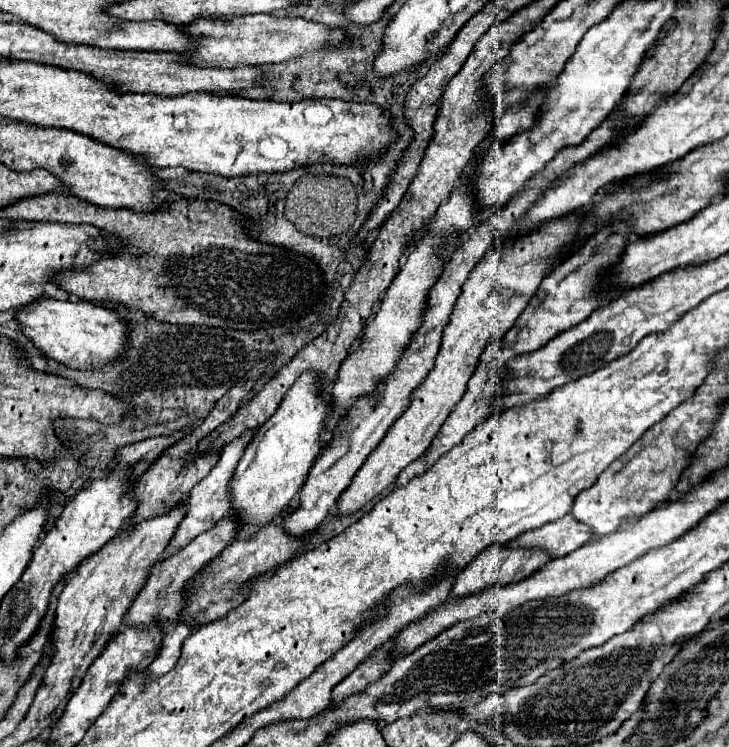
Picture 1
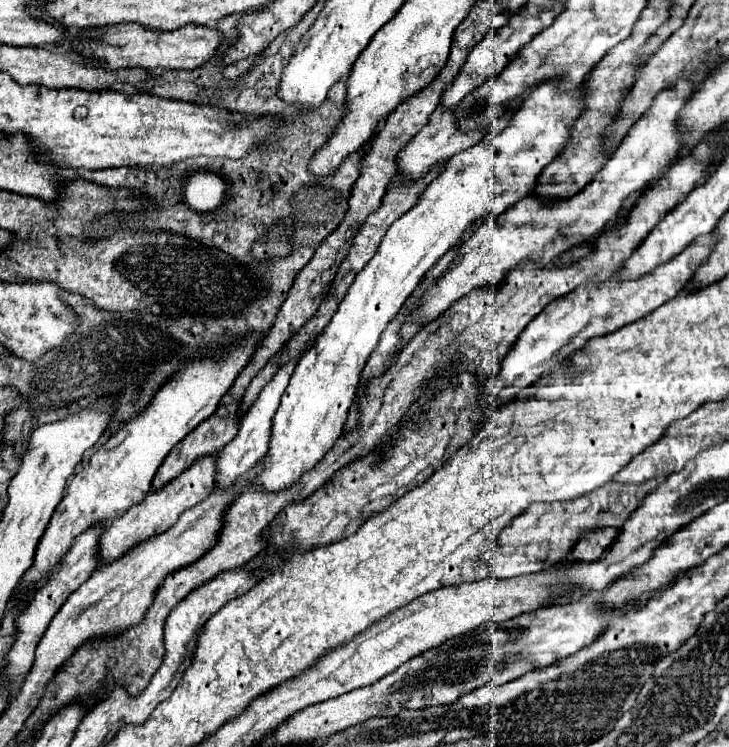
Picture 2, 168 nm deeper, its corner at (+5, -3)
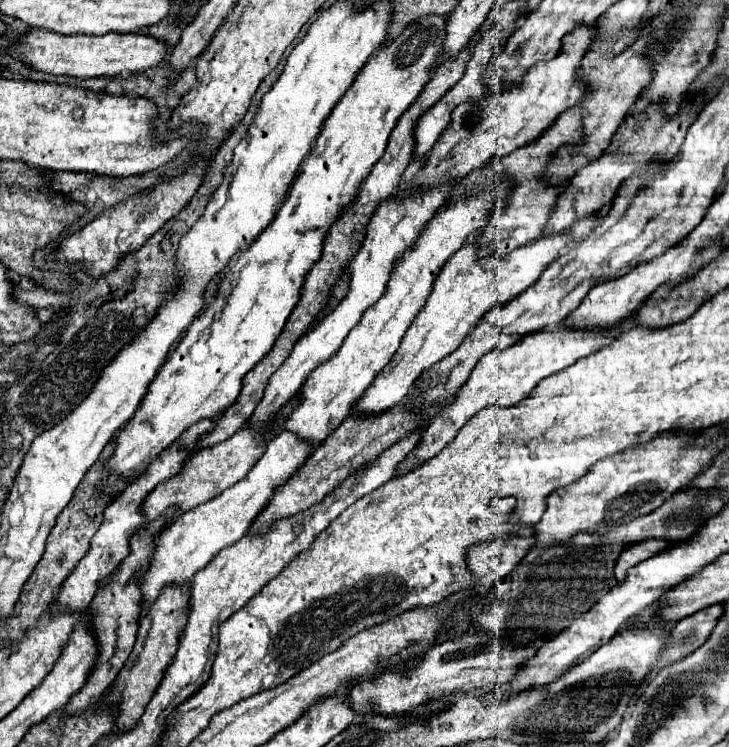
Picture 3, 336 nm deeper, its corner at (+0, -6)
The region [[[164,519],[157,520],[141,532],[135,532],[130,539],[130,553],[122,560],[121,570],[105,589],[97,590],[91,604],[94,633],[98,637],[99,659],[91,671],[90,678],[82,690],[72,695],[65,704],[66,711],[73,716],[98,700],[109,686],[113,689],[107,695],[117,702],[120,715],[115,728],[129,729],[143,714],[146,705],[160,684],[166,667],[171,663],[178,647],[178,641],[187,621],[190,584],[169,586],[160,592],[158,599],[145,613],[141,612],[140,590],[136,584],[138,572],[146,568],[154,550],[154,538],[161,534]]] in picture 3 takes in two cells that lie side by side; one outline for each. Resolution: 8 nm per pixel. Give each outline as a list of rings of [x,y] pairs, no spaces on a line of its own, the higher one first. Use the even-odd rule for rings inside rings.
[[[164,519],[157,520],[141,532],[135,532],[130,539],[130,553],[122,560],[121,570],[105,589],[97,590],[97,595],[91,604],[92,623],[94,633],[98,637],[99,659],[96,667],[91,671],[90,678],[82,690],[72,695],[72,699],[65,704],[66,711],[73,716],[98,700],[109,686],[114,684],[116,676],[126,664],[131,651],[136,644],[139,622],[142,616],[140,606],[140,590],[136,584],[138,572],[146,568],[154,550],[154,538],[161,534]]]
[[[190,584],[166,587],[160,592],[160,596],[152,603],[149,610],[142,613],[136,644],[126,664],[116,676],[112,685],[113,689],[107,695],[109,700],[117,702],[120,707],[120,715],[116,718],[115,728],[125,730],[135,725],[158,688],[166,667],[173,660],[183,626],[186,624],[190,592]]]

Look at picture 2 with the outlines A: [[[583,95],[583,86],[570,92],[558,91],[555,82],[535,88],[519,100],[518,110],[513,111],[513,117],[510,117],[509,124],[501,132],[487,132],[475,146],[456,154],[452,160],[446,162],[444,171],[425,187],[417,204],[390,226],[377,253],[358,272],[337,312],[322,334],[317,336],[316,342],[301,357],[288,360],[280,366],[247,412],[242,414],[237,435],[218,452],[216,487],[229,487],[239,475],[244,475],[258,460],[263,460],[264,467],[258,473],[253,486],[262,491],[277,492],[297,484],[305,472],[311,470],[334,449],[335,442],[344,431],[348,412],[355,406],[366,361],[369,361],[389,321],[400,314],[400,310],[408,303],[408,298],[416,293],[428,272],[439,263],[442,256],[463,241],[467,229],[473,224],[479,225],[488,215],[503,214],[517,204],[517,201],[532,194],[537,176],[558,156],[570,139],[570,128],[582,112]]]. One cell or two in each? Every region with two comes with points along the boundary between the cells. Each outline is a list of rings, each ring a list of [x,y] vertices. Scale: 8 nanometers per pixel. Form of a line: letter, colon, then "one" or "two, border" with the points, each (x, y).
A: two, border (300, 357), (290, 375), (272, 418), (268, 450), (263, 459)

